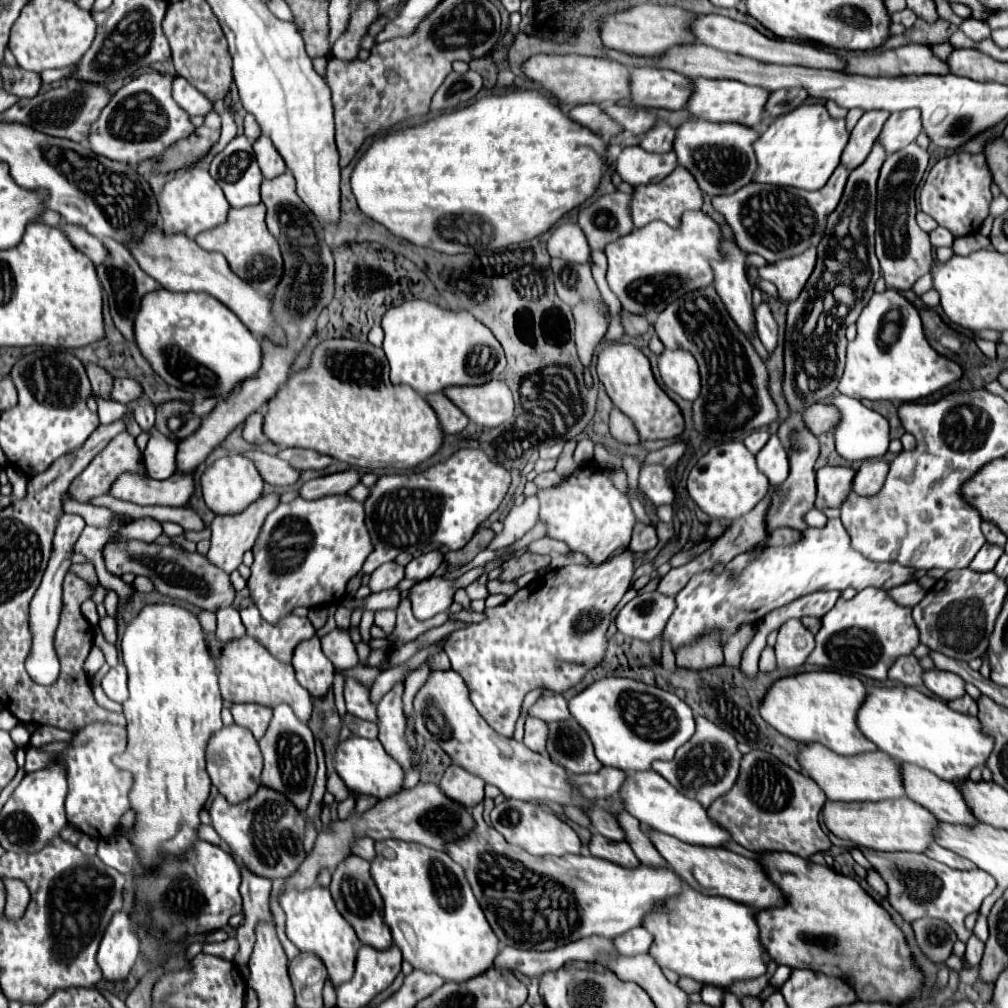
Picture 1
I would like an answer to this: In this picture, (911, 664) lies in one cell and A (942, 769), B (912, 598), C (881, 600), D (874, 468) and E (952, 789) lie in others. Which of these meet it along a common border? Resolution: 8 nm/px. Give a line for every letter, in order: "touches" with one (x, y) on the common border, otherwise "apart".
A: touches (905, 685)
B: apart
C: touches (894, 662)
D: apart
E: apart

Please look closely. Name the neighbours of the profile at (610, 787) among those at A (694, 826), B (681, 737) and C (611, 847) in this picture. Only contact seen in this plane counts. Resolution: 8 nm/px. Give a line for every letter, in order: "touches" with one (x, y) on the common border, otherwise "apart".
A: touches (622, 784)
B: touches (615, 767)
C: apart

